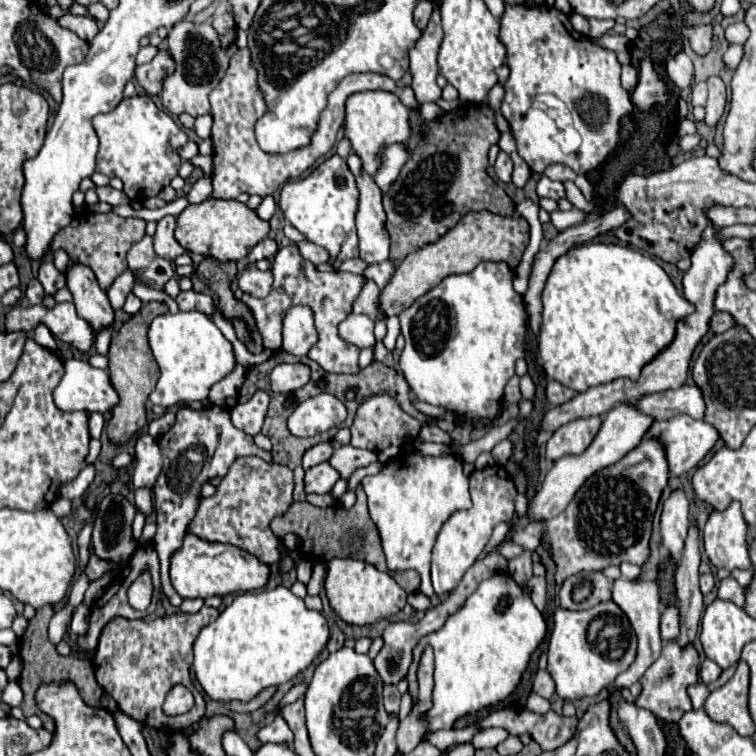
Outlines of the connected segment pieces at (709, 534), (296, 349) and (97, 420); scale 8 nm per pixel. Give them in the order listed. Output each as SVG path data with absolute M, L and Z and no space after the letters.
M733 501L725 511L713 511L703 529L705 553L709 561L721 569L749 569L749 549L747 549L747 523L743 519L741 507Z
M301 305L291 307L283 319L283 349L291 355L307 355L315 343L313 313Z
M91 413L89 415L89 435L91 435L91 439L99 439L101 431L103 431L103 415Z

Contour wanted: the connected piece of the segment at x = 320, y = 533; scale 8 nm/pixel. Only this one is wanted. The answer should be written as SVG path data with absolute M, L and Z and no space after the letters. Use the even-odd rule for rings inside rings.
M359 485L355 489L355 493L357 493L357 503L351 509L343 509L343 507L335 507L335 505L321 509L321 507L315 507L307 501L291 503L291 509L287 509L287 513L283 513L271 521L271 531L279 539L283 539L287 533L297 533L303 539L299 551L303 555L313 555L311 559L329 561L333 557L351 557L351 559L367 561L367 563L375 565L379 571L387 573L389 569L385 565L381 537L379 537L375 523L369 517L363 487Z

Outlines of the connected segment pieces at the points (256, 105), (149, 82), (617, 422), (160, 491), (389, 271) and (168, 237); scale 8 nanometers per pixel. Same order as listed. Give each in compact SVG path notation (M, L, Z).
M247 47L237 49L229 61L227 73L223 81L211 91L209 101L211 101L211 117L213 117L213 127L211 127L211 139L213 139L213 173L211 173L211 197L219 199L237 199L239 193L249 193L249 195L271 195L277 191L279 185L287 183L289 179L299 179L321 155L325 155L335 139L337 131L341 129L345 121L345 101L353 93L361 91L389 91L397 93L397 85L393 79L379 75L379 73L353 73L347 75L333 93L329 93L329 103L327 109L323 109L319 117L319 125L315 133L311 135L309 145L303 149L295 149L291 153L263 153L255 141L255 121L267 113L267 103L263 101L263 91L259 89L257 73L255 67L251 65L251 53Z
M159 51L153 61L145 65L137 65L135 77L147 95L157 95L163 89L163 79L167 79L175 71L175 61L171 61L169 51Z
M619 403L615 409L611 409L605 415L603 425L601 425L599 433L595 435L593 443L581 455L561 457L553 465L553 469L547 473L541 489L537 491L537 495L533 497L533 501L529 503L529 517L535 519L535 511L537 511L537 515L547 521L547 519L557 517L559 513L563 513L563 509L573 501L575 493L583 487L583 483L587 481L587 477L591 477L599 469L605 469L607 465L617 463L631 449L635 449L643 441L647 429L653 425L653 421L655 421L653 417L647 417L645 413L639 413L639 409L635 409L635 405L631 405L631 403Z
M209 405L201 411L183 409L177 413L175 425L163 433L159 439L159 449L163 457L163 471L157 477L157 483L153 487L155 493L155 513L157 513L157 533L155 533L155 549L159 553L161 561L161 585L163 593L171 601L171 605L179 607L183 599L179 593L175 593L171 579L169 579L169 565L171 565L171 553L183 545L183 537L187 535L187 525L191 523L191 517L195 517L195 509L201 501L201 487L205 481L211 481L215 477L225 477L229 465L237 457L245 455L257 455L263 461L271 463L271 453L259 449L253 443L253 437L235 429L229 419L229 411L223 407Z
M387 259L387 261L383 261L383 263L369 265L369 267L363 271L363 275L365 275L367 279L373 279L373 281L383 289L383 285L387 285L387 281L391 281L391 277L393 277L395 269L397 269L395 261Z
M167 215L157 223L157 231L153 235L155 253L169 261L173 261L175 257L185 253L185 249L175 239L175 227L177 227L177 219L173 215Z

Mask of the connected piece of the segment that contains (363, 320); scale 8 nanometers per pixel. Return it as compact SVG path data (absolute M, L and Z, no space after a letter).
M351 313L341 325L339 325L339 335L347 341L353 343L357 347L371 347L375 343L375 335L373 335L373 327L375 321L367 315L355 315Z

